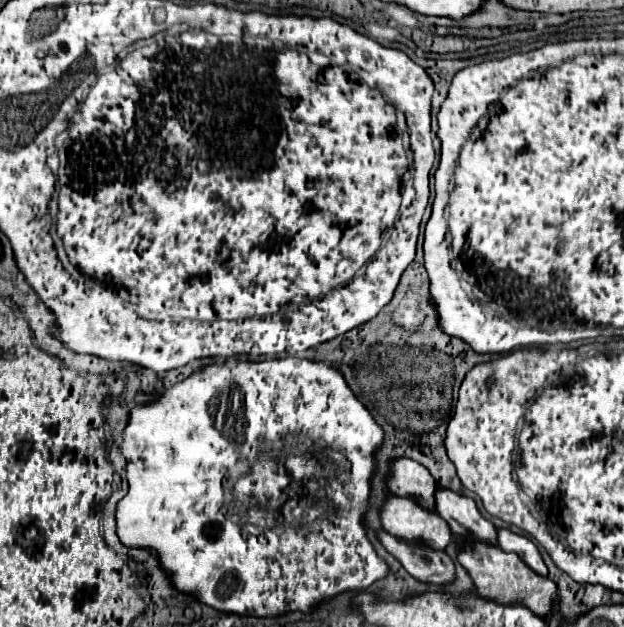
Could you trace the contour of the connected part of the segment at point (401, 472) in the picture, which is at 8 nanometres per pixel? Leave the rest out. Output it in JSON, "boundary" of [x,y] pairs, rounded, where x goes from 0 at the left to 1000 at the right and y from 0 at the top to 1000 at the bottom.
{"boundary":[[[655,730],[627,734],[623,756],[620,756],[620,775],[630,788],[662,794],[665,801],[675,801],[678,810],[697,813],[694,785],[700,778],[700,769],[675,740]]]}

